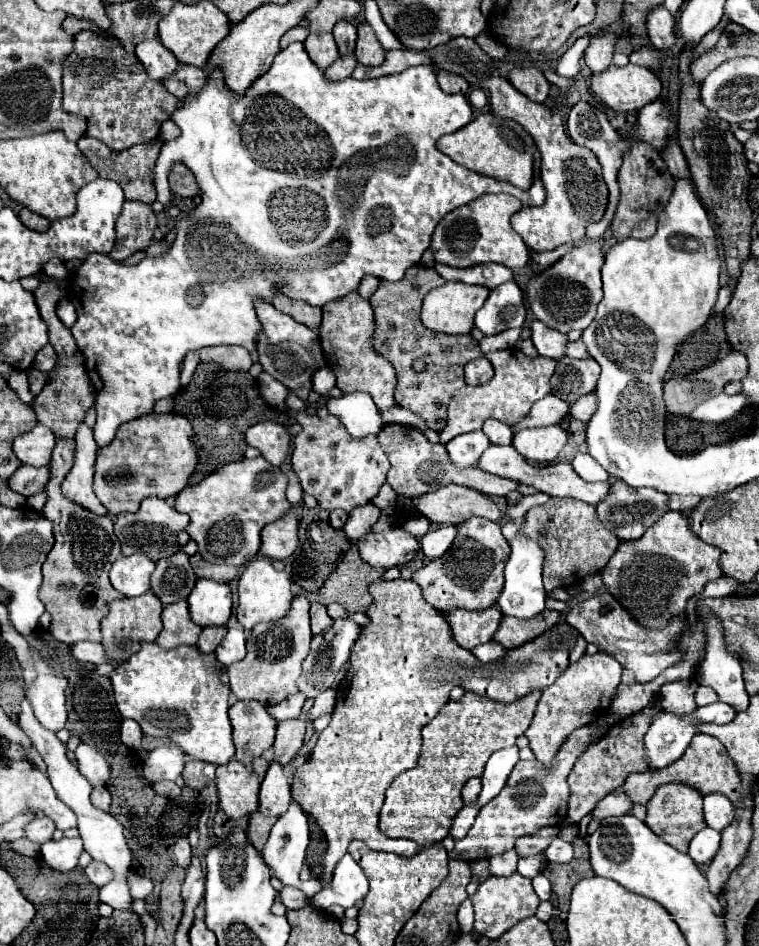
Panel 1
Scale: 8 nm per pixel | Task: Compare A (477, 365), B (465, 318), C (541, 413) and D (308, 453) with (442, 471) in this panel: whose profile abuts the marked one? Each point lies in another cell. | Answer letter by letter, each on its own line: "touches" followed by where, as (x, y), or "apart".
A: apart
B: apart
C: apart
D: touches (386, 456)

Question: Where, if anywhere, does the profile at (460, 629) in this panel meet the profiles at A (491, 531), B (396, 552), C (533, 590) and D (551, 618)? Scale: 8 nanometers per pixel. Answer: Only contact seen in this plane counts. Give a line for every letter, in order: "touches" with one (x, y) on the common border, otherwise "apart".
A: touches (470, 610)
B: apart
C: touches (499, 610)
D: touches (497, 628)

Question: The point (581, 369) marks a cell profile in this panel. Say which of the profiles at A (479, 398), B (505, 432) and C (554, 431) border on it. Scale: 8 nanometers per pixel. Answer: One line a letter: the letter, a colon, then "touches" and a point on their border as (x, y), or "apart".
A: touches (551, 376)
B: apart
C: apart

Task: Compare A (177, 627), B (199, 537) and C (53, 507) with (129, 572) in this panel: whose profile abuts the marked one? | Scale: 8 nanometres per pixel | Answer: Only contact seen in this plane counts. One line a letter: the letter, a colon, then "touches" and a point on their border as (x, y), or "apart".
A: apart
B: apart
C: touches (109, 578)

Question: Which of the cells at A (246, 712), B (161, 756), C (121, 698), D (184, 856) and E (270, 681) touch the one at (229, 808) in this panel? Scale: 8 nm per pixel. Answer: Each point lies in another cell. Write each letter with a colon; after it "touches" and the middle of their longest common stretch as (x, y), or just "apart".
A: touches (251, 762)
B: apart
C: touches (226, 763)
D: apart
E: apart

